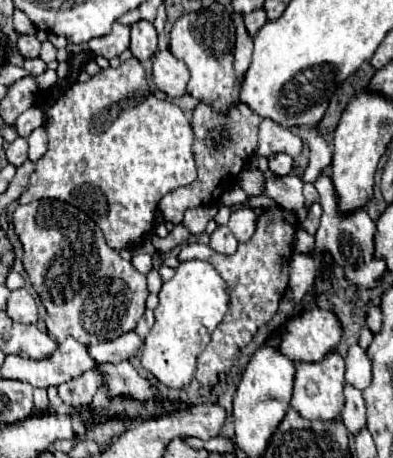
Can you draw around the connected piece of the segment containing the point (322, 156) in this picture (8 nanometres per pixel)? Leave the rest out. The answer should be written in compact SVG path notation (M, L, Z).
M293 126L293 134L301 136L301 140L309 147L309 163L302 177L303 181L315 182L325 168L331 164L331 146L317 132L317 126Z

